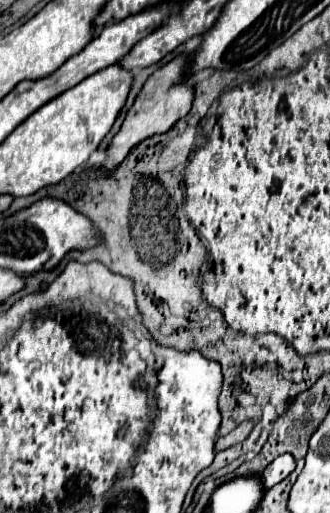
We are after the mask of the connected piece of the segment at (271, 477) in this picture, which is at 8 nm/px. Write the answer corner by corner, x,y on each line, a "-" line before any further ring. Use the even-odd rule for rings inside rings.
283,453
279,457
275,457
267,469
261,473
261,479
263,479
263,485
269,489
273,485
277,485
279,481
283,481
291,471
295,469
295,457
291,453

